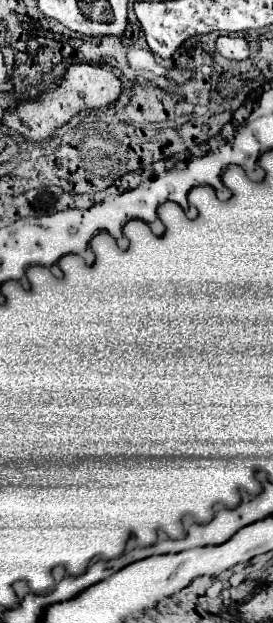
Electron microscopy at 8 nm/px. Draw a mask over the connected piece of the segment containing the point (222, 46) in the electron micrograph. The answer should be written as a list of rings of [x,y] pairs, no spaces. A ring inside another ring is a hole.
[[[220,36],[216,40],[216,52],[230,60],[244,60],[248,58],[248,42],[238,36]]]

